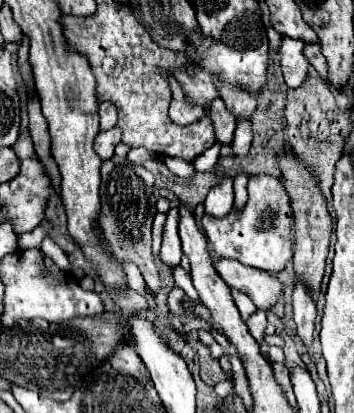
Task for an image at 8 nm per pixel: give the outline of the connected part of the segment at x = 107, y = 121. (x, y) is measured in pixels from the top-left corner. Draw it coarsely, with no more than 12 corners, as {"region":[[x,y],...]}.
{"region":[[102,101],[100,131],[108,131],[116,125],[116,105]]}

